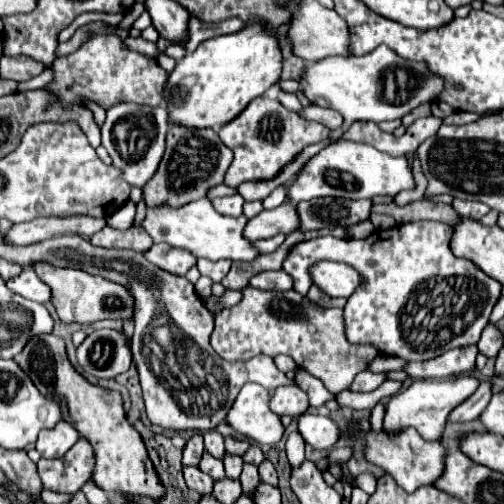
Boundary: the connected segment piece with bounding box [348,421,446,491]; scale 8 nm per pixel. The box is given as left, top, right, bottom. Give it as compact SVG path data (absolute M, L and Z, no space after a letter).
M350 421L348 423L348 437L352 441L362 441L364 443L364 459L380 469L384 469L388 475L392 475L392 479L406 491L416 491L416 487L422 485L432 485L440 475L442 475L442 463L444 463L444 455L446 449L436 443L436 441L424 441L416 429L404 429L404 431L374 431L374 429L360 429L358 423Z

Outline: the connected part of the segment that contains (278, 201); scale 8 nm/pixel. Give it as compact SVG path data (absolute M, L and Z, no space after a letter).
M285 185L277 187L267 198L266 200L266 209L273 209L280 206L286 198L286 189Z

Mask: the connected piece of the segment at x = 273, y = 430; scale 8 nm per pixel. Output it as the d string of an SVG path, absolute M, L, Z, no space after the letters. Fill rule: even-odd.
M246 383L238 393L232 411L226 415L226 423L244 435L250 443L256 445L274 445L282 439L284 425L280 417L268 407L270 391L256 385Z

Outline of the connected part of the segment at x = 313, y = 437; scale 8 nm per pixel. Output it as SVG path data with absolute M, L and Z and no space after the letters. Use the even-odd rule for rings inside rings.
M304 413L298 417L298 433L308 445L316 449L328 449L338 441L340 429L332 419L324 415Z

